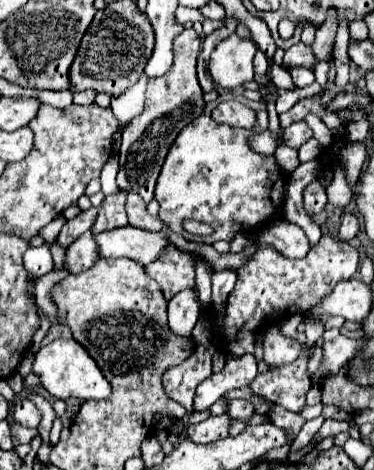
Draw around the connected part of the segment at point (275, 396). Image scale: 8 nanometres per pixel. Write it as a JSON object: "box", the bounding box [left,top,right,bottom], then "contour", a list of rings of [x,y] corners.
{"box":[252,345,316,413],"contour":[[[316,345],[310,349],[302,349],[300,359],[296,359],[296,363],[268,367],[266,373],[258,373],[258,377],[252,381],[252,391],[270,403],[300,413],[304,407],[306,393],[312,387],[308,359],[312,357],[314,349]]]}

